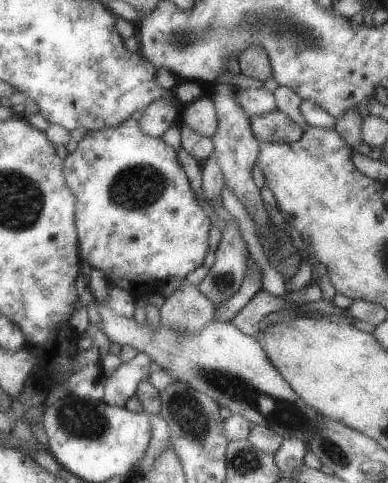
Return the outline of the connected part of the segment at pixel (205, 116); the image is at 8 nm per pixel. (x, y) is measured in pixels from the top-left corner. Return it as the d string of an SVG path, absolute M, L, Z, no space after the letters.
M200 97L186 104L181 117L183 124L189 125L193 131L212 138L217 133L217 111L211 97Z

